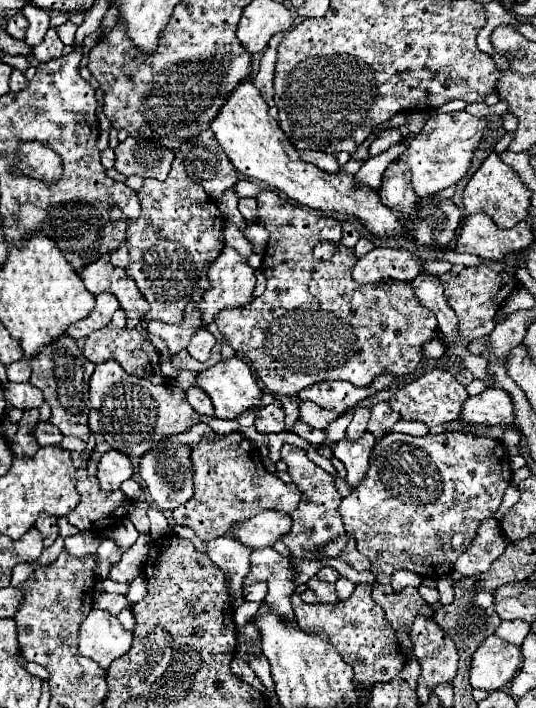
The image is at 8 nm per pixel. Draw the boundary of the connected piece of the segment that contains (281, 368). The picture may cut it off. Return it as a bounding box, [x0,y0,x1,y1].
[216,190,438,398]

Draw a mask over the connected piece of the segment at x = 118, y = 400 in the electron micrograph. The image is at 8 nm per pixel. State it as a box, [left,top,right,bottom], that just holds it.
[90,360,314,463]

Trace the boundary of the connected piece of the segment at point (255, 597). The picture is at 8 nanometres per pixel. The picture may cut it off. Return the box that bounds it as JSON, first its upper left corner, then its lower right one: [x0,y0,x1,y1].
[244,582,266,602]

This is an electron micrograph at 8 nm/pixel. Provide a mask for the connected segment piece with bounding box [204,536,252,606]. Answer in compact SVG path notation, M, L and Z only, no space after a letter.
M220 536L211 541L204 542L206 544L206 554L212 558L212 562L222 568L222 572L228 578L228 590L234 598L234 604L240 604L240 588L242 588L242 580L248 574L248 566L250 566L250 552L252 548L242 546L240 542Z

